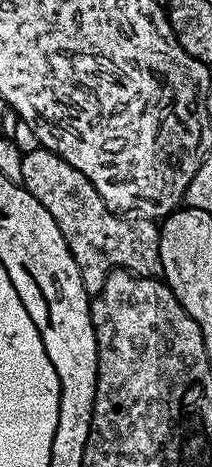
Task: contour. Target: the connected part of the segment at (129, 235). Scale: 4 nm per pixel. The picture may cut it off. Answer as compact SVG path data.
M46 148L23 155L23 186L55 218L71 254L81 271L81 281L90 293L100 292L106 276L114 270L134 272L136 276L156 277L161 271L158 225L149 218L126 218L106 204L105 199L75 166Z

